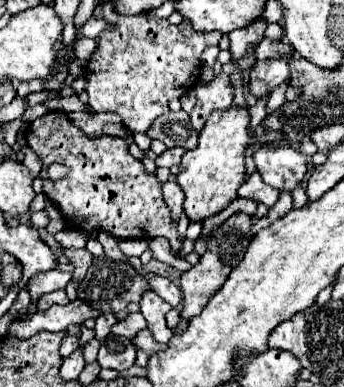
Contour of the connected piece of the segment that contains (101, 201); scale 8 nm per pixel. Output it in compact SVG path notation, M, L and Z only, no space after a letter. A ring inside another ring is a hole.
M52 111L48 115L38 117L36 121L30 123L26 129L26 143L28 147L42 159L42 181L44 181L44 191L48 199L56 203L56 207L62 213L62 219L68 227L78 229L78 231L106 231L116 239L156 239L164 237L170 241L172 251L180 253L182 249L182 239L176 231L176 221L170 217L170 209L164 203L162 197L162 183L158 181L156 173L148 173L142 161L134 159L128 153L128 143L122 137L110 137L110 135L100 135L98 139L88 139L84 131L80 131L62 111ZM52 163L60 163L68 167L68 173L60 181L50 181L48 179L48 167Z

